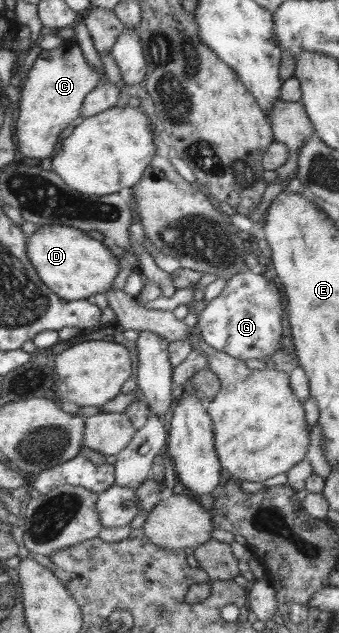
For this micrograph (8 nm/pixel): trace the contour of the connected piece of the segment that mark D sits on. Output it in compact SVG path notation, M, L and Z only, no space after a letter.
M42 225L26 242L29 261L47 287L61 299L75 301L90 299L96 293L105 293L119 273L117 256L87 232L74 227Z

